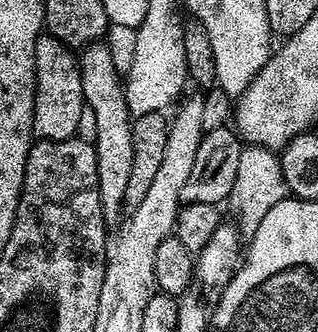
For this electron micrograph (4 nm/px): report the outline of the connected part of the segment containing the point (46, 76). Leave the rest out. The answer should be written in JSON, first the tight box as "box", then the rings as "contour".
{"box":[34,33,84,140],"contour":[[[43,33],[36,40],[34,53],[34,138],[48,140],[68,140],[75,137],[80,125],[80,112],[84,108],[81,94],[81,76],[77,59],[73,58],[71,47],[51,34]]]}

